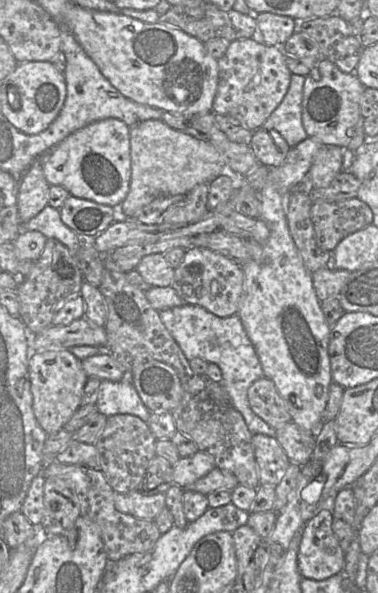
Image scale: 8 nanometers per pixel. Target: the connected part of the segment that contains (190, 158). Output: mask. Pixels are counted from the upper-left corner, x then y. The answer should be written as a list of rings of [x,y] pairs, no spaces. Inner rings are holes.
[[[150,119],[130,127],[131,180],[129,192],[124,199],[122,209],[128,218],[133,218],[138,210],[154,199],[187,193],[196,185],[208,184],[214,178],[228,170],[219,152],[208,142],[197,139],[187,133],[169,127],[161,119]]]

